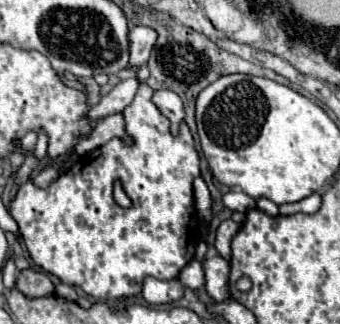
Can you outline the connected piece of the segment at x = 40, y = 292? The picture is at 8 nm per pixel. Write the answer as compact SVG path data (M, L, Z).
M37 270L19 272L17 290L23 292L27 298L43 298L55 294L55 286L51 278L45 272L37 272Z

